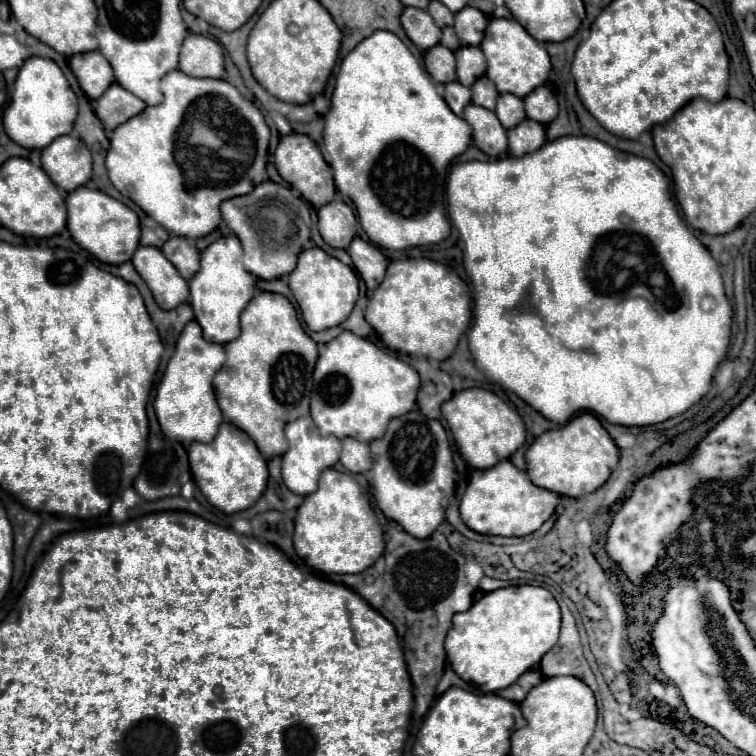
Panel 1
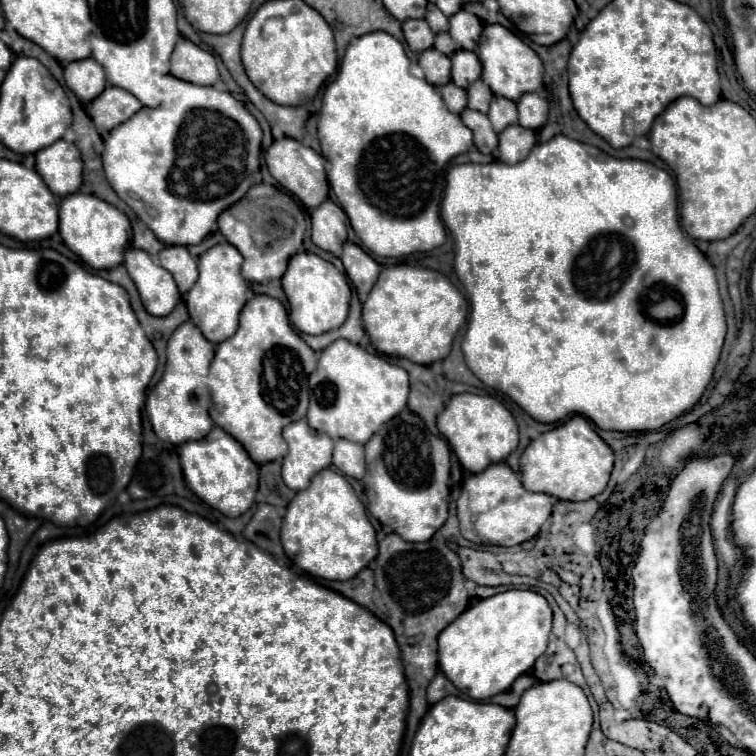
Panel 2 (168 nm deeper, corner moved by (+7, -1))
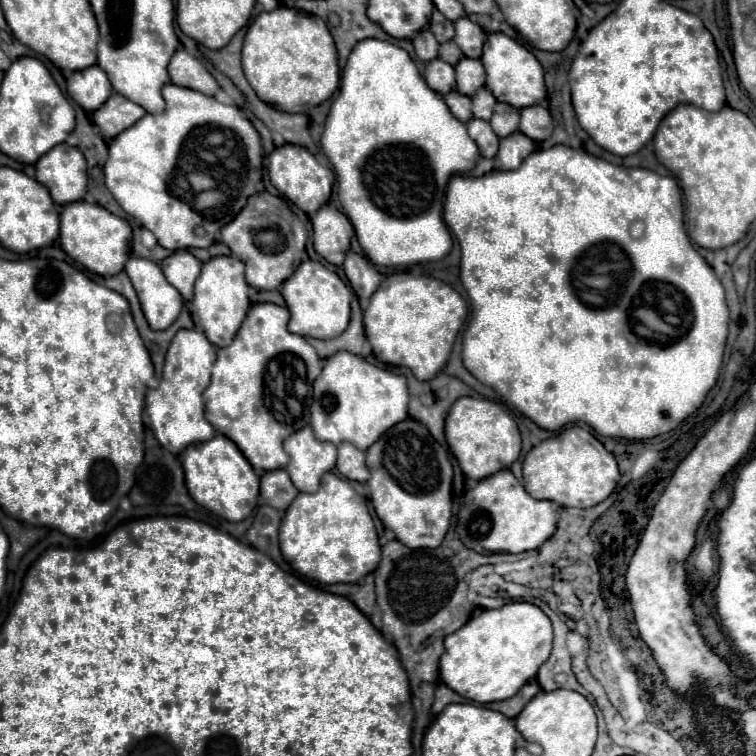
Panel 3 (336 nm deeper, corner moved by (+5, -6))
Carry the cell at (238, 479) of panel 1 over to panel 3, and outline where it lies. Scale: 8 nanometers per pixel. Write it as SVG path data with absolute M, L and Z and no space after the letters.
M217 434L207 442L187 446L181 454L181 464L185 470L185 484L191 498L213 514L231 522L239 522L245 520L257 506L259 476L255 474L247 458L243 458L241 450L227 436Z

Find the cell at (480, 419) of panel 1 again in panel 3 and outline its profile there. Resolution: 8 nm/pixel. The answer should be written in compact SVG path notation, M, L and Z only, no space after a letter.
M459 398L447 414L445 440L459 460L463 474L471 480L483 480L509 468L521 454L521 434L515 420L503 410L503 406L487 398Z

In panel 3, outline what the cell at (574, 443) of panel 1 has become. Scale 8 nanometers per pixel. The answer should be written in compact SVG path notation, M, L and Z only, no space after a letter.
M573 426L543 440L525 456L523 484L535 500L551 500L559 506L591 508L603 502L619 482L617 460L589 430Z

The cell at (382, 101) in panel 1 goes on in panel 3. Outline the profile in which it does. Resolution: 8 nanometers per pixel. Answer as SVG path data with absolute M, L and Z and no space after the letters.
M367 38L367 40L361 40L349 60L347 60L347 66L343 68L343 76L341 76L341 86L339 86L339 92L335 94L333 102L331 102L331 108L329 108L329 114L327 114L327 120L325 120L325 130L321 134L321 146L323 146L323 152L325 156L329 158L331 167L336 175L337 181L337 196L341 204L341 211L349 218L353 228L355 228L355 234L357 234L357 240L363 248L363 252L367 254L367 258L373 262L373 264L379 264L379 266L409 266L409 264L419 264L419 262L431 262L431 260L441 260L443 256L449 254L453 242L451 242L451 234L441 218L441 210L443 210L443 196L445 196L445 188L447 188L447 182L453 174L459 174L459 172L467 172L475 166L477 158L479 158L479 148L477 144L473 142L473 138L467 134L467 126L463 122L459 122L449 110L447 110L447 104L443 102L443 96L439 92L433 92L423 76L419 74L415 62L411 60L411 56L391 44L391 42L385 42L385 40L375 40L375 38Z

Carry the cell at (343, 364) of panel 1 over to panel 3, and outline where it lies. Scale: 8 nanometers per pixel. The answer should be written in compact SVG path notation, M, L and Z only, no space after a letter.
M345 350L325 360L321 376L313 382L313 390L311 426L315 438L325 442L351 442L359 450L367 450L383 432L407 418L409 392L405 376L373 366L363 356Z

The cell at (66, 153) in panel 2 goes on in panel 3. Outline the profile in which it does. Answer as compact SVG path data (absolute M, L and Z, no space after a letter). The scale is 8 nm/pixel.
M67 144L49 150L35 164L37 182L49 188L57 204L83 200L87 190L87 164L83 154Z

